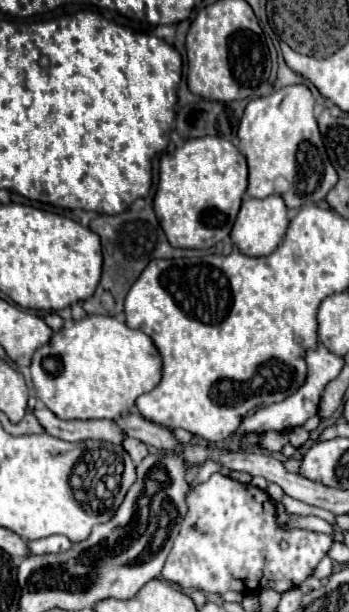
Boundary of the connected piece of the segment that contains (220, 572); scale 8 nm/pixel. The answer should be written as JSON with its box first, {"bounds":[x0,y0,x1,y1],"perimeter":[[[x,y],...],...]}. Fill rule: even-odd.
{"bounds":[161,473,331,595],"perimeter":[[[213,473],[207,483],[197,485],[189,493],[187,515],[161,575],[185,589],[195,587],[209,593],[233,589],[247,595],[259,593],[261,587],[283,593],[299,587],[323,555],[327,555],[331,545],[331,535],[277,527],[277,513],[265,491]],[[281,539],[287,539],[287,549],[279,547]]]}

